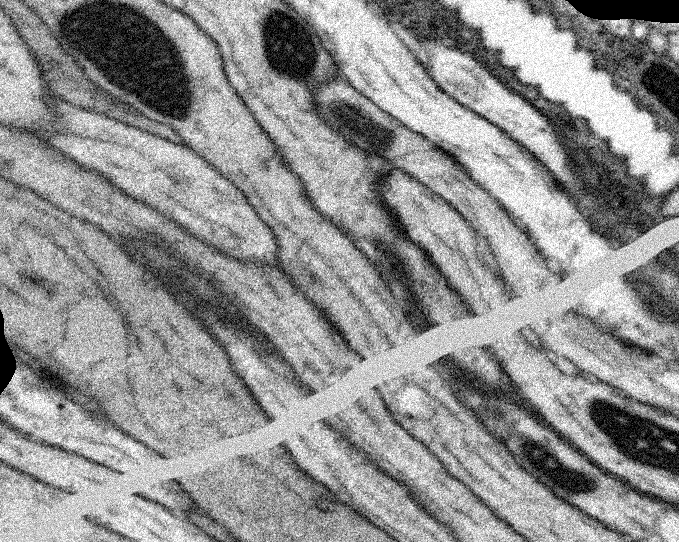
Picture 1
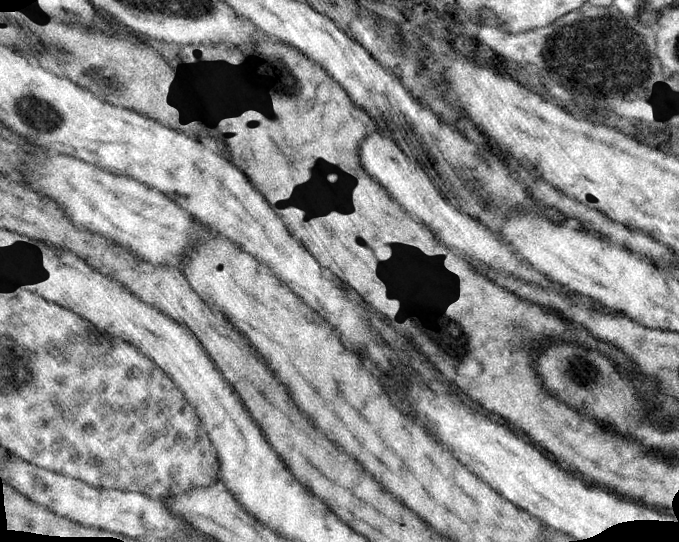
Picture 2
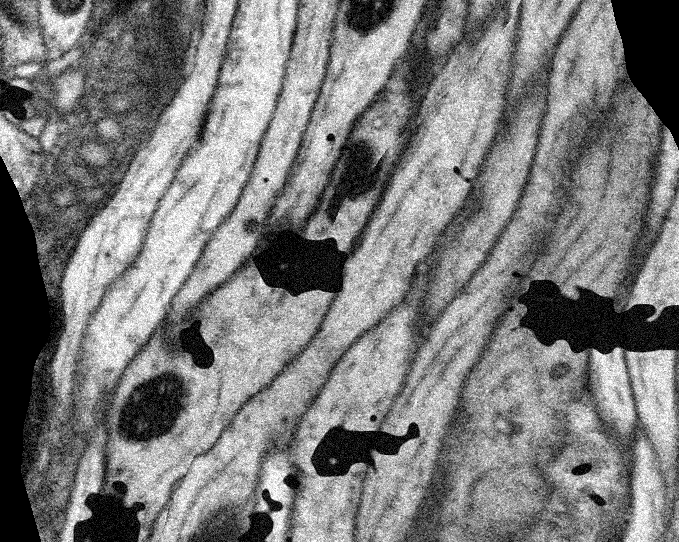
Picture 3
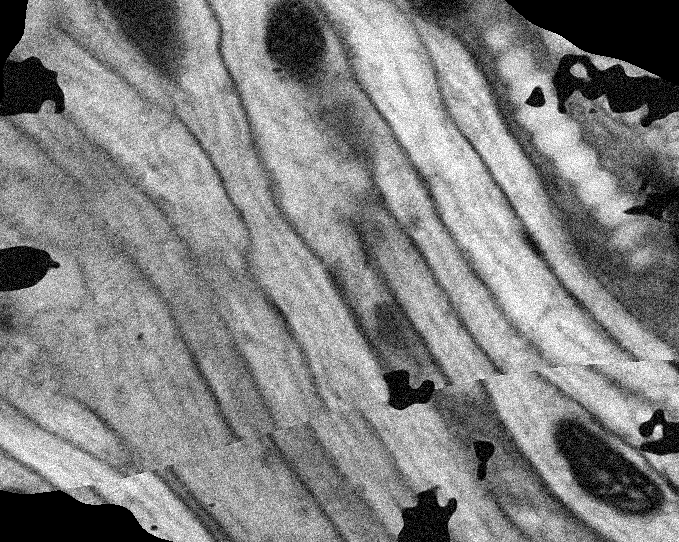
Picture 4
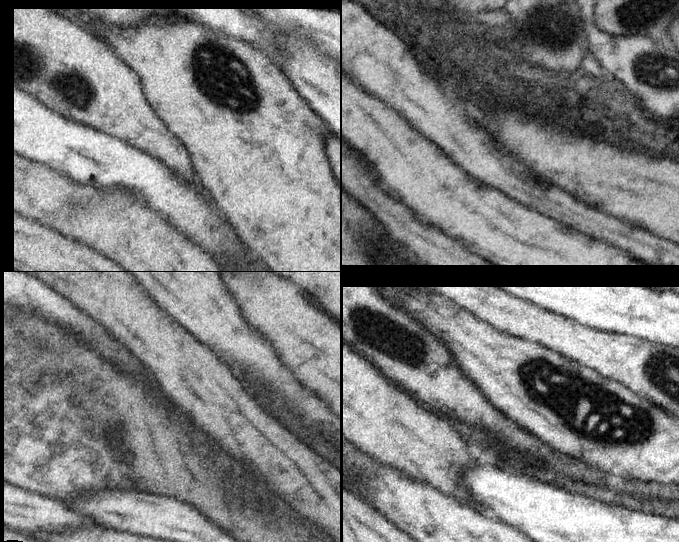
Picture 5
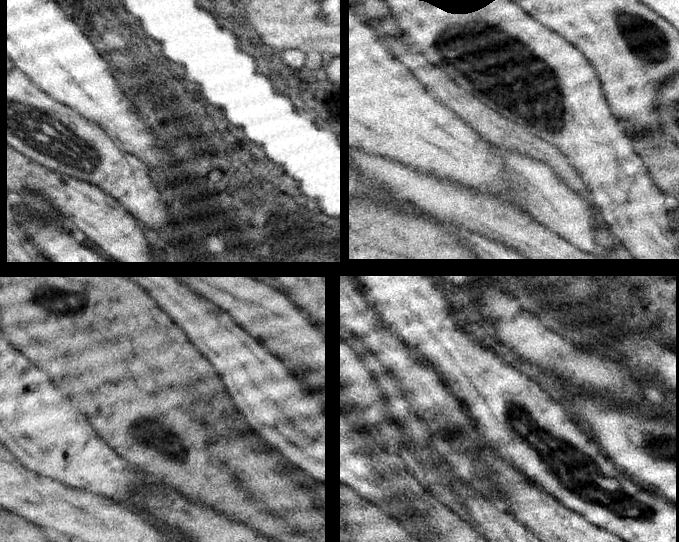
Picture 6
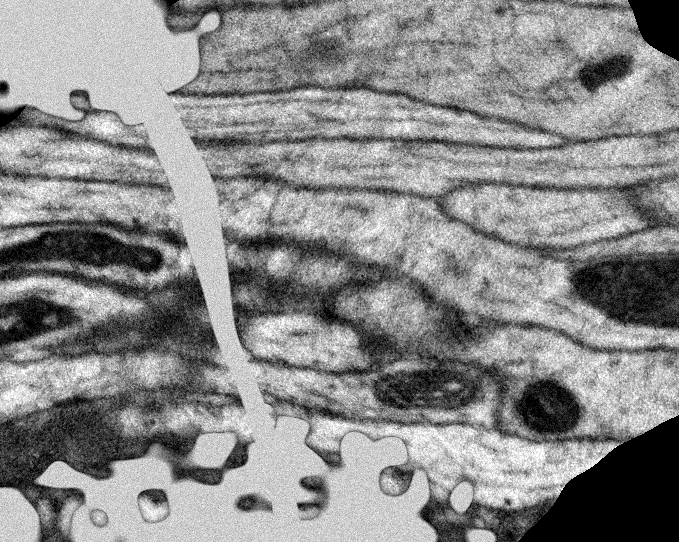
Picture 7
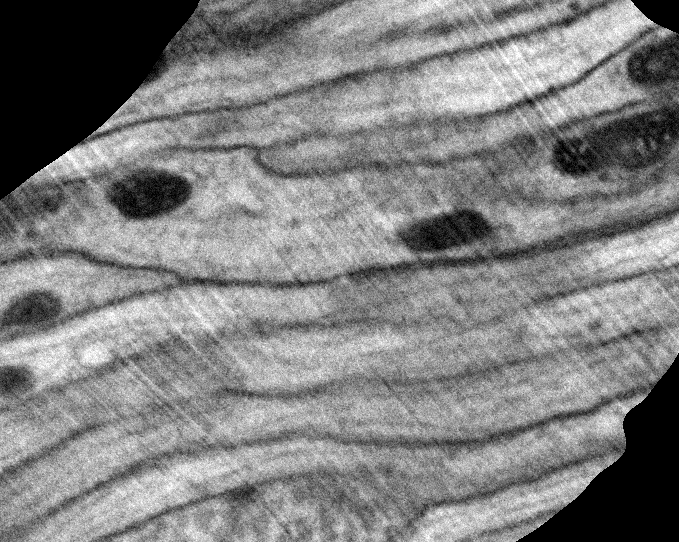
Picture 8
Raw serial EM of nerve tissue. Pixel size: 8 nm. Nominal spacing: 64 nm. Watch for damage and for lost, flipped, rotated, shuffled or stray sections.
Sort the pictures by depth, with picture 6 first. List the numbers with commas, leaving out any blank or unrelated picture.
6, 7, 1, 4, 3, 5, 8, 2

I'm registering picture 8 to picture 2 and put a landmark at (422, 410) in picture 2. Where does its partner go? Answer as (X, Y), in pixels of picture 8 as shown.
(499, 295)

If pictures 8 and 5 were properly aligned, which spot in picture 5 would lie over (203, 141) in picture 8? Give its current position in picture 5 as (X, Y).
(306, 88)

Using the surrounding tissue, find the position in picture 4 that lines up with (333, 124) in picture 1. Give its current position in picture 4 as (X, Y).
(321, 120)

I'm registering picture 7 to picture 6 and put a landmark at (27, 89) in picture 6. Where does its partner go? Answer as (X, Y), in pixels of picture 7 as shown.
(477, 419)

